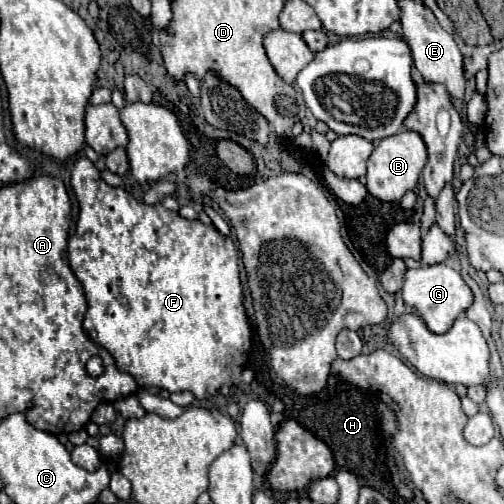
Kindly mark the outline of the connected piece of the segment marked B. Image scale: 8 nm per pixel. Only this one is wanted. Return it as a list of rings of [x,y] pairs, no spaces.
[[[403,130],[399,134],[387,136],[375,144],[375,150],[367,160],[367,190],[371,196],[383,202],[395,202],[407,190],[415,188],[425,164],[427,164],[427,146],[419,136],[419,132]]]

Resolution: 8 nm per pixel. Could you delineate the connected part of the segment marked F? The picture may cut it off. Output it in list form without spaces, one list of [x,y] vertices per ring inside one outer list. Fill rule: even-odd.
[[[77,154],[73,158],[73,166],[71,166],[71,186],[75,190],[75,196],[79,200],[79,220],[77,220],[77,230],[75,234],[69,238],[69,248],[67,248],[67,258],[71,264],[71,270],[75,272],[75,276],[79,278],[85,298],[87,298],[87,312],[83,318],[83,330],[87,332],[89,340],[93,340],[95,344],[103,346],[113,358],[115,358],[115,366],[121,372],[131,374],[139,388],[163,388],[169,392],[193,392],[193,396],[197,400],[209,400],[215,398],[219,394],[221,386],[239,386],[241,384],[241,372],[245,368],[247,362],[247,354],[251,350],[251,324],[245,312],[245,296],[243,296],[243,288],[241,288],[241,278],[239,278],[239,256],[237,256],[237,248],[233,244],[233,240],[229,236],[223,236],[221,232],[217,232],[213,226],[207,226],[199,220],[185,220],[181,218],[177,212],[167,210],[163,204],[143,204],[139,200],[135,200],[131,194],[127,194],[123,188],[113,188],[109,186],[99,170],[95,168],[95,164],[85,156],[85,154]],[[121,298],[127,298],[127,304],[121,302]]]

